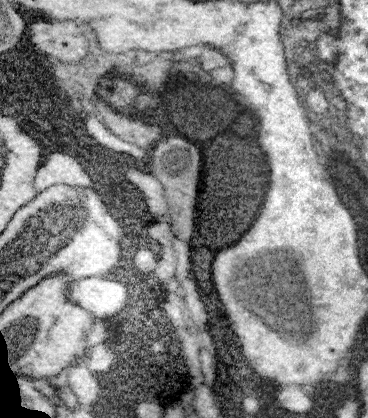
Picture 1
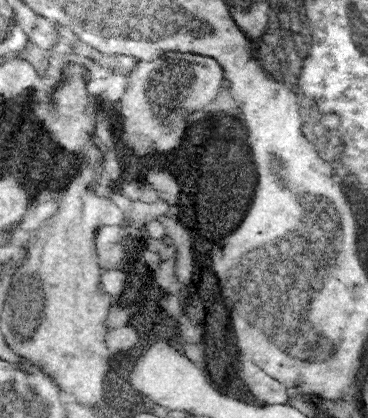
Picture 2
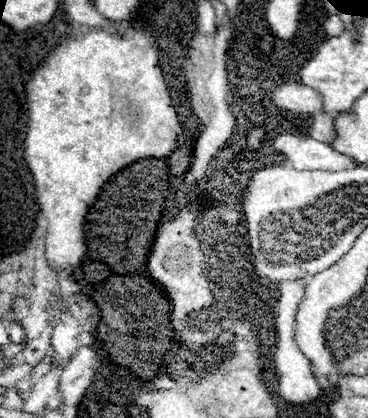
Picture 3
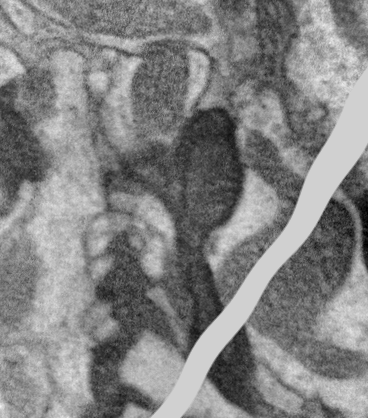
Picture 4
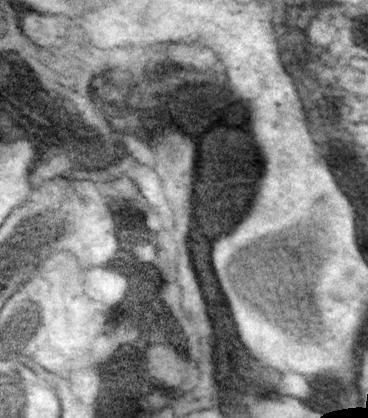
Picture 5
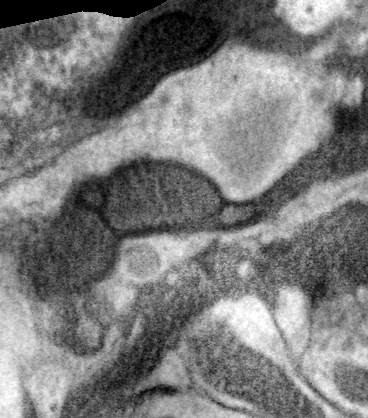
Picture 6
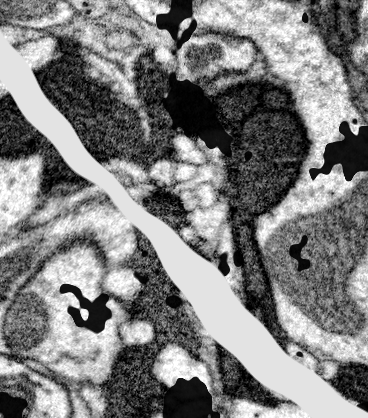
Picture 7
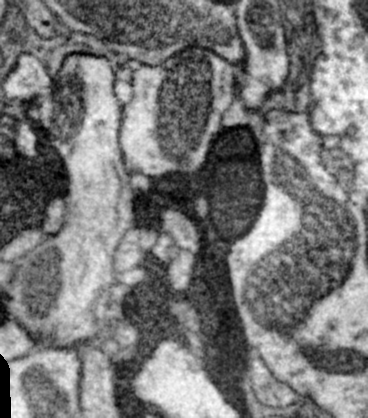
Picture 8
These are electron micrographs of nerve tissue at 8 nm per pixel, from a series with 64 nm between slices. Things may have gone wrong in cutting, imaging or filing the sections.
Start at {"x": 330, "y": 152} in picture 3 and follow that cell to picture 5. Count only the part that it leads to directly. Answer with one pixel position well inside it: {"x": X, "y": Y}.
{"x": 107, "y": 286}

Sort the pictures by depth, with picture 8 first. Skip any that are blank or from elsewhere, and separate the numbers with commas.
8, 4, 2, 7, 5, 1, 6, 3

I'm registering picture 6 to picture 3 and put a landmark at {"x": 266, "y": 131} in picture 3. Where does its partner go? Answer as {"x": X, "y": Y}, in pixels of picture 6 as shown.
{"x": 295, "y": 279}

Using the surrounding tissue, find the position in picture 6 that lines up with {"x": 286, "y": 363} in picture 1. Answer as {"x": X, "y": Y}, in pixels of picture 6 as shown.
{"x": 318, "y": 110}

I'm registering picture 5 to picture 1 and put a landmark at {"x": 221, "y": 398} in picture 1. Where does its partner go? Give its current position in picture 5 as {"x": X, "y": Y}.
{"x": 223, "y": 387}

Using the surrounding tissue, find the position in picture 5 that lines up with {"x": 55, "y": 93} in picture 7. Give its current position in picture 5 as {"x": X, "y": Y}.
{"x": 13, "y": 116}

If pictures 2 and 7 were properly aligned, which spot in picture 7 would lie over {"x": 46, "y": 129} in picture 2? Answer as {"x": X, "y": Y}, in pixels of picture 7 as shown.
{"x": 83, "y": 101}

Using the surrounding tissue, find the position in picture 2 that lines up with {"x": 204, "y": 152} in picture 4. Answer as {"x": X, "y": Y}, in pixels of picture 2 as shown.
{"x": 216, "y": 160}

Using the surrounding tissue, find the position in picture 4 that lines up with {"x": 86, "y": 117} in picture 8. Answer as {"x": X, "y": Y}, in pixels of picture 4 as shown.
{"x": 57, "y": 102}

